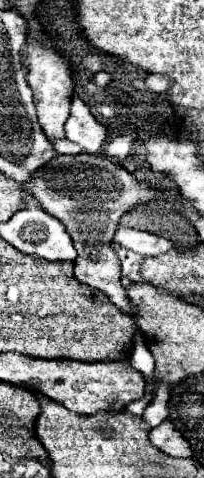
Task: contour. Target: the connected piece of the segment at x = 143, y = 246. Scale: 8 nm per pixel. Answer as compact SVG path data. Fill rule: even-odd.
M119 226L115 236L113 236L113 242L127 248L127 250L133 250L137 254L147 254L147 256L157 256L157 254L163 254L167 250L174 248L173 243L161 236L153 236L149 232L143 232L143 230L135 230L135 228L127 228L127 226Z

